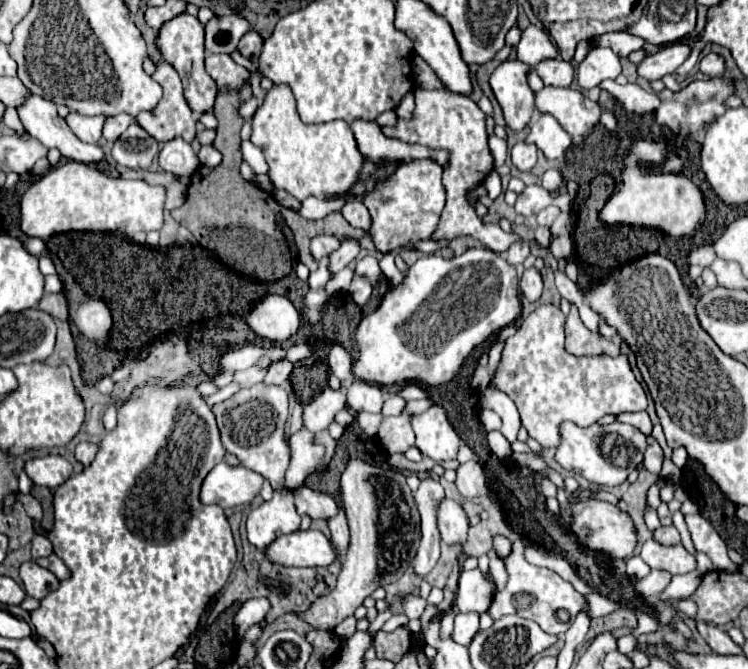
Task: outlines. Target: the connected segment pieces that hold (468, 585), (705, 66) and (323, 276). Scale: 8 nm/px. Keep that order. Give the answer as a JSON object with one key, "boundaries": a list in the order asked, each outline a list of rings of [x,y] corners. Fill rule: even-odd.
{"boundaries":[[[[481,569],[463,571],[459,577],[459,589],[455,603],[465,611],[487,611],[489,603],[495,595],[495,583],[491,581],[491,573],[481,573]]],[[[707,53],[707,55],[703,55],[701,57],[701,61],[699,61],[699,71],[703,73],[703,75],[707,75],[707,77],[717,77],[717,75],[723,75],[725,73],[725,69],[727,69],[727,65],[725,65],[725,59],[721,57],[721,55],[717,55],[717,53]]],[[[325,257],[325,259],[321,259],[319,269],[309,275],[309,281],[307,283],[309,283],[311,289],[321,289],[329,281],[329,277],[331,277],[331,273],[327,271],[327,257]]]]}

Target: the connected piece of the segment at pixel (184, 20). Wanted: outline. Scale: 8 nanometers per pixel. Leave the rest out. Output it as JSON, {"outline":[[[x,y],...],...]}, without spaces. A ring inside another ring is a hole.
{"outline":[[[181,13],[181,15],[173,17],[171,21],[163,23],[161,29],[157,31],[155,45],[157,45],[159,53],[163,55],[163,59],[167,63],[171,63],[175,67],[175,71],[179,73],[179,77],[183,81],[183,89],[185,89],[185,99],[187,99],[189,107],[193,109],[193,113],[211,111],[215,97],[217,97],[217,85],[205,73],[205,67],[203,67],[203,25],[199,23],[199,19],[189,13]]]}

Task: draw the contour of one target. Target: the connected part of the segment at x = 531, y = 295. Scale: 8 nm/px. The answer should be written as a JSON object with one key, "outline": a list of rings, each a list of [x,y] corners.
{"outline":[[[527,269],[519,281],[519,289],[523,293],[523,297],[531,303],[539,301],[541,297],[541,291],[543,291],[543,281],[541,281],[541,275],[537,273],[537,269]]]}

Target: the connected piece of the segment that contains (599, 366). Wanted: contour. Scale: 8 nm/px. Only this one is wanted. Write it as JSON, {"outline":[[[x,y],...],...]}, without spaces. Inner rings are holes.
{"outline":[[[539,305],[517,333],[505,341],[501,359],[491,387],[507,393],[521,415],[521,423],[529,437],[541,447],[557,447],[557,427],[563,421],[573,421],[579,427],[589,427],[603,415],[623,411],[645,411],[647,395],[637,383],[625,357],[575,357],[565,350],[566,316],[553,305]]]}

